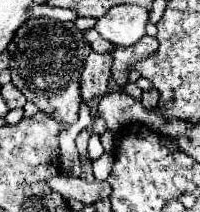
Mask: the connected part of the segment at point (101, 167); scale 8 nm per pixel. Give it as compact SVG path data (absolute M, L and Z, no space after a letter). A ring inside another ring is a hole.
M104 154L100 158L92 161L92 169L95 178L99 181L107 180L114 165L114 156Z

